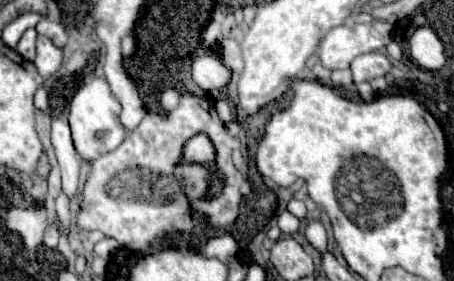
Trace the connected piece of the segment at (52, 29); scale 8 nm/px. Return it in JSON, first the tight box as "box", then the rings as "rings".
{"box":[35,18,67,48],"rings":[[[43,18],[43,20],[35,26],[35,30],[41,32],[41,36],[47,36],[47,38],[49,38],[55,46],[59,46],[59,48],[63,48],[63,46],[67,44],[67,32],[65,32],[65,28],[63,28],[61,24],[57,24],[57,22],[51,22],[51,20]]]}

